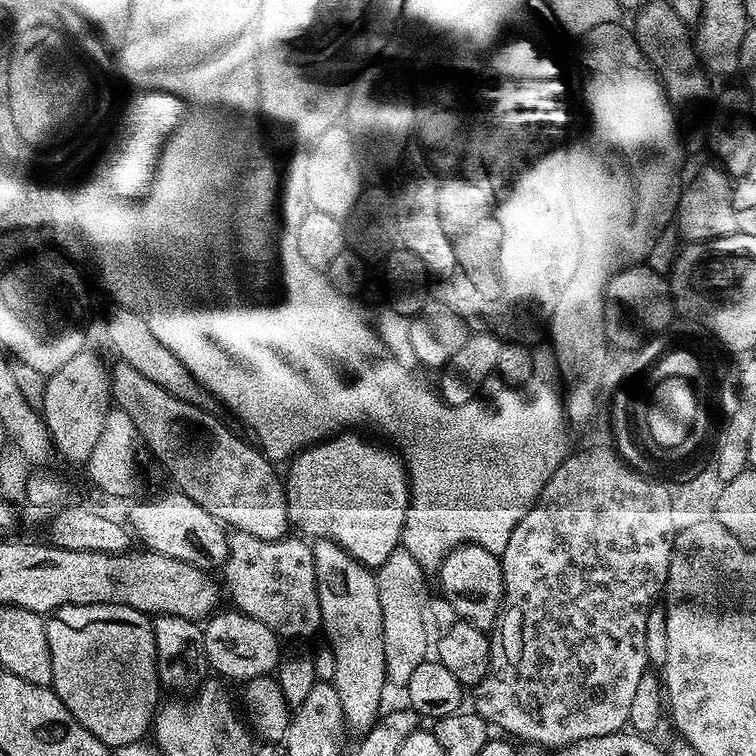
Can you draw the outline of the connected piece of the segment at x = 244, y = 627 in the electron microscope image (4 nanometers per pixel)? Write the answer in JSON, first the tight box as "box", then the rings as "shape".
{"box":[203,610,282,682],"shape":[[[220,610],[209,616],[203,625],[204,653],[211,671],[221,672],[216,674],[225,681],[240,680],[239,682],[275,673],[276,665],[280,663],[282,655],[281,637],[272,632],[270,626],[258,622],[258,618],[250,618],[235,610],[224,611]]]}

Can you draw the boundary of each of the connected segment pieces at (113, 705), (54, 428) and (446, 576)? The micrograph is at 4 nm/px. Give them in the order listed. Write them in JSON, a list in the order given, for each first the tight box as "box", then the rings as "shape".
[{"box":[45,604,162,750],"shape":[[[67,604],[55,608],[45,619],[46,642],[50,642],[51,689],[94,738],[115,750],[143,741],[149,735],[161,703],[162,685],[156,677],[156,647],[152,620],[130,606],[117,604]]]},{"box":[42,350,113,465],"shape":[[[91,350],[80,352],[62,370],[58,370],[46,379],[46,398],[42,415],[48,434],[52,438],[52,447],[60,452],[72,464],[87,465],[90,454],[94,454],[94,445],[102,435],[102,426],[106,414],[113,403],[109,386],[109,369]]]},{"box":[438,544,504,630],"shape":[[[460,544],[447,552],[438,569],[444,600],[459,619],[490,630],[496,624],[500,603],[504,600],[504,579],[499,555],[477,544]]]}]

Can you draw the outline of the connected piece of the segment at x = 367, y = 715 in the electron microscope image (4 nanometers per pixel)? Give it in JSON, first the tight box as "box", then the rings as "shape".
{"box":[312,540,386,734],"shape":[[[317,540],[312,544],[314,570],[318,582],[318,602],[320,603],[320,623],[323,635],[328,635],[327,643],[334,650],[334,678],[338,698],[342,698],[342,714],[344,723],[356,734],[369,732],[381,715],[379,698],[382,686],[386,681],[383,654],[383,620],[378,600],[378,586],[373,569],[364,567],[353,559],[348,552],[342,550],[329,540]]]}

